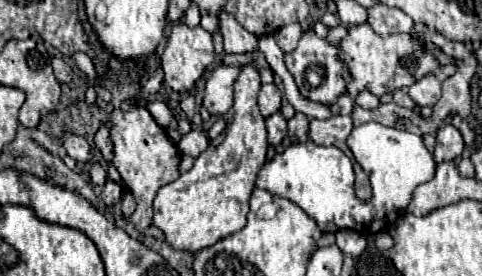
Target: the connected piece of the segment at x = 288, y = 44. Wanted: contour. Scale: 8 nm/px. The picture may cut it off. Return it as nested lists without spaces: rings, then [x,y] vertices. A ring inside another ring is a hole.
[[[292,23],[292,25],[282,27],[280,31],[276,31],[274,39],[276,39],[278,47],[280,47],[284,53],[290,53],[290,51],[296,49],[300,35],[302,35],[302,27],[300,27],[300,23]]]

